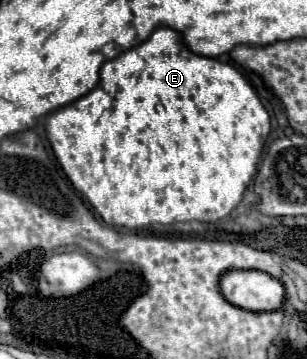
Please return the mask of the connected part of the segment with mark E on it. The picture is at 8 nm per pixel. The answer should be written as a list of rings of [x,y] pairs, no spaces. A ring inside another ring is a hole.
[[[161,27],[161,29],[153,31],[153,35],[147,41],[143,41],[141,45],[117,55],[115,59],[105,61],[105,65],[99,71],[99,85],[91,93],[87,93],[85,97],[75,101],[73,105],[61,107],[55,113],[51,113],[47,117],[45,129],[47,129],[47,137],[51,141],[53,153],[59,159],[69,181],[73,183],[73,187],[79,193],[83,193],[89,199],[89,203],[103,217],[103,221],[107,225],[115,225],[115,227],[139,229],[139,227],[157,225],[157,223],[159,225],[185,223],[185,221],[211,223],[211,221],[217,221],[217,219],[229,215],[237,207],[237,203],[243,199],[247,185],[251,183],[251,179],[257,173],[257,163],[259,163],[263,145],[269,137],[271,123],[269,123],[269,113],[265,111],[257,93],[253,91],[253,87],[249,85],[249,81],[239,68],[232,63],[225,63],[219,59],[201,57],[201,55],[191,53],[185,47],[185,43],[181,41],[181,35],[177,31]]]

